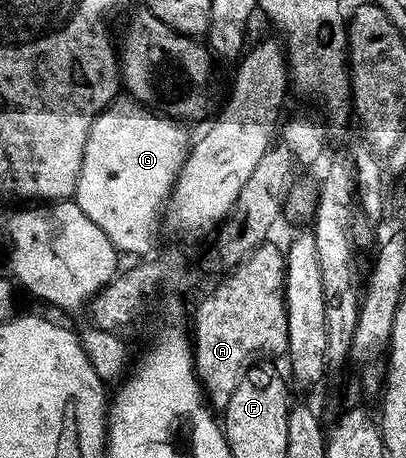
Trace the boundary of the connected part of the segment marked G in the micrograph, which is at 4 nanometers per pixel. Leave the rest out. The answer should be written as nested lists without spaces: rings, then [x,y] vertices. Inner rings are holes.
[[[127,103],[105,108],[90,126],[74,199],[82,214],[110,238],[117,253],[148,254],[176,175],[188,156],[190,139],[187,127],[171,116]]]

